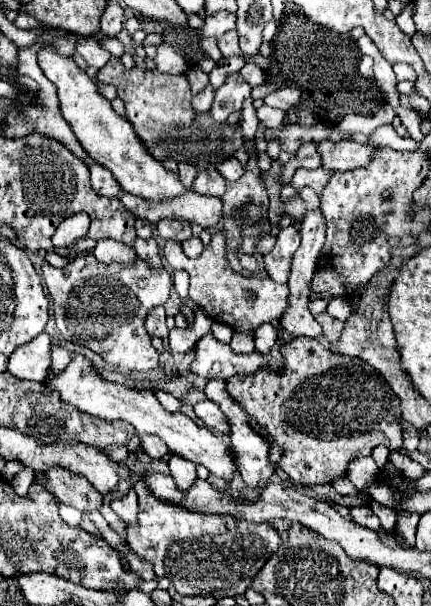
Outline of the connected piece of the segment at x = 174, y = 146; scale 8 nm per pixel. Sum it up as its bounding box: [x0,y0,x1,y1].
[97,57,243,169]

